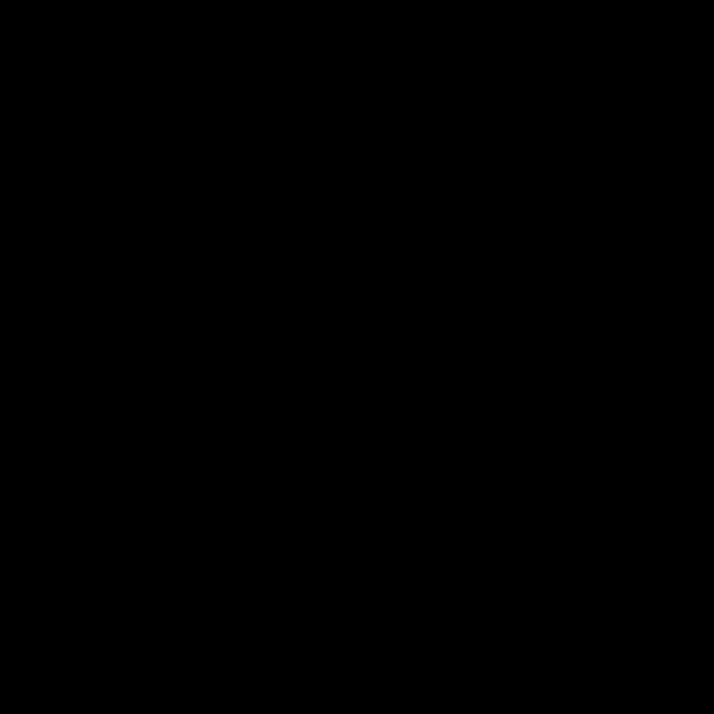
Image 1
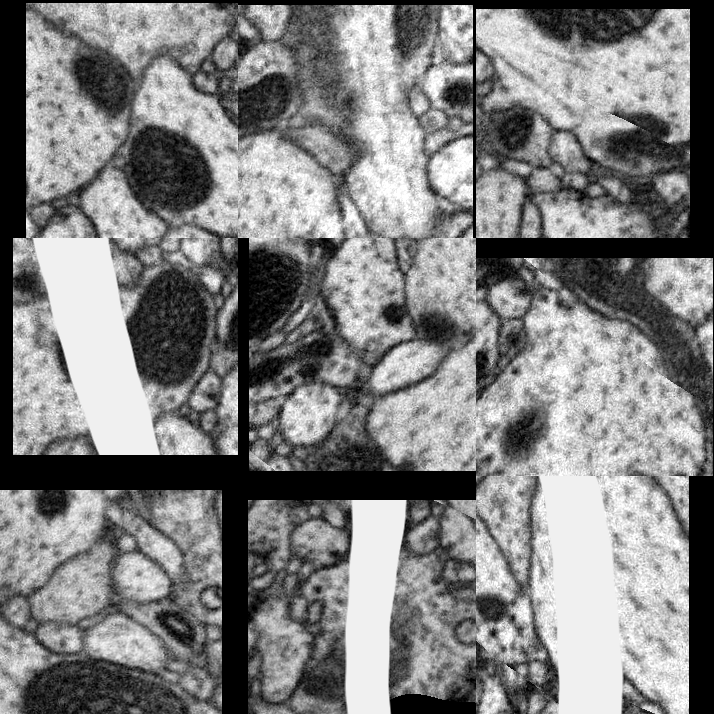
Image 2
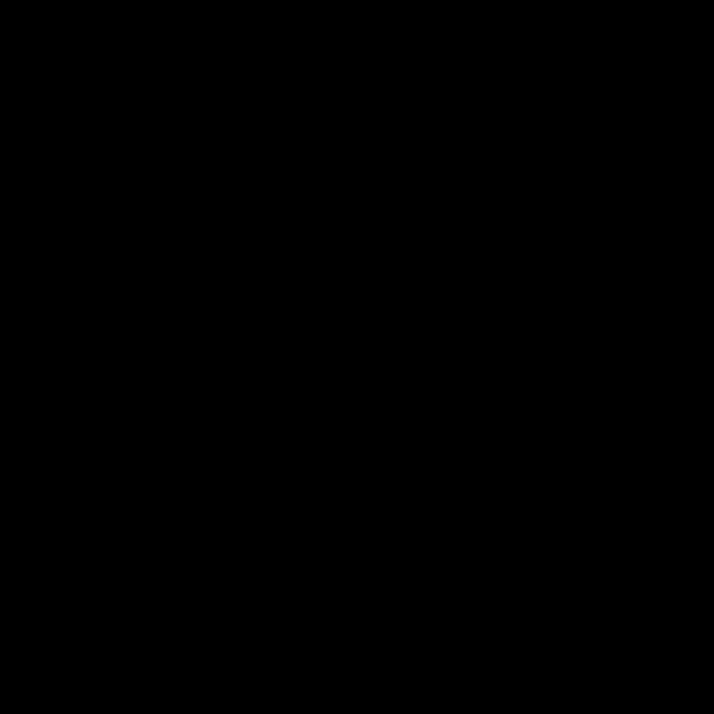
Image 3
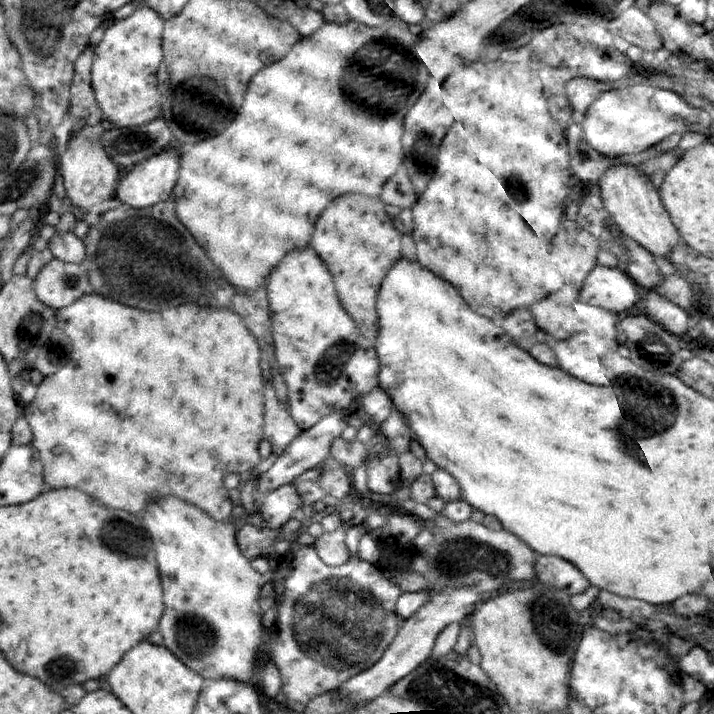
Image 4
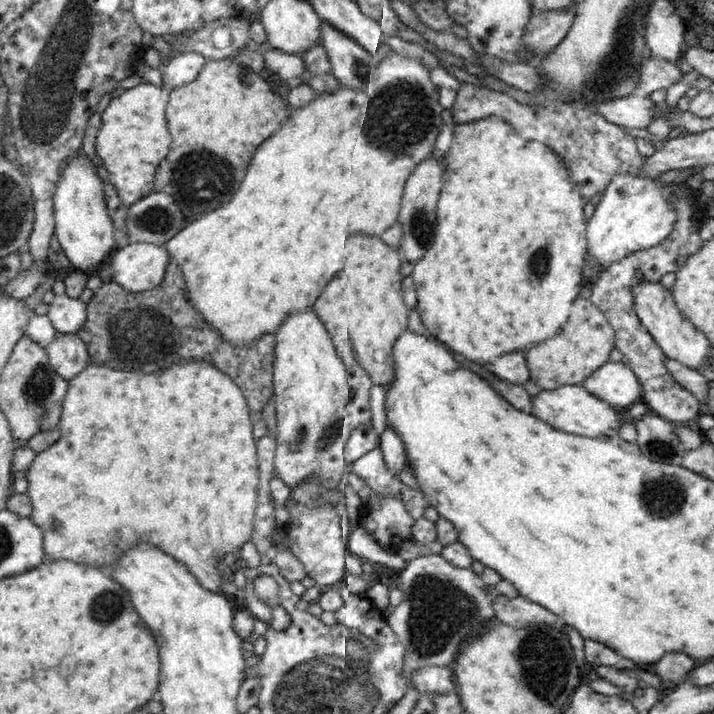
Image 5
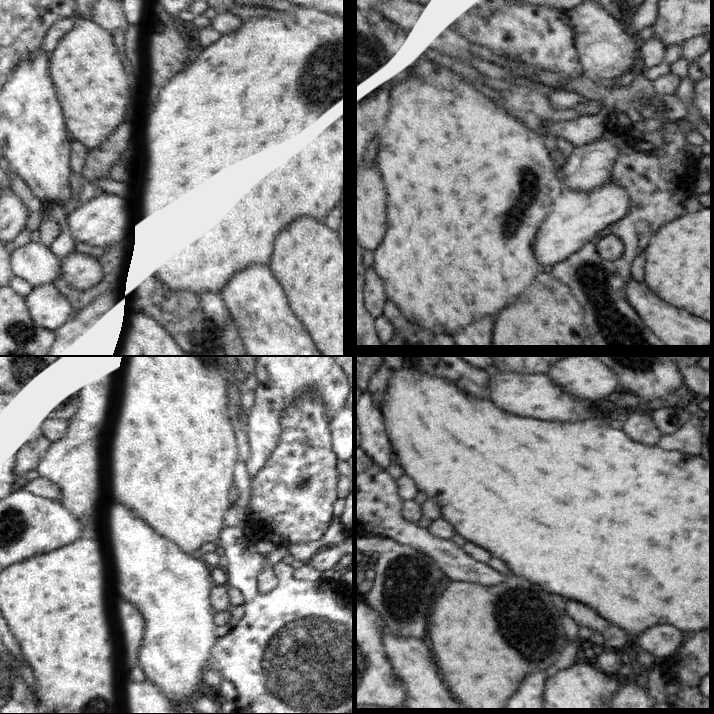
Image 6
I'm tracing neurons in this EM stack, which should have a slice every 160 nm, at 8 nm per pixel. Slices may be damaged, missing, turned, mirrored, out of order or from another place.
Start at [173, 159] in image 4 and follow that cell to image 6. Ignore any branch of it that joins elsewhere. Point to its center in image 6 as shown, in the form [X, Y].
[103, 222]

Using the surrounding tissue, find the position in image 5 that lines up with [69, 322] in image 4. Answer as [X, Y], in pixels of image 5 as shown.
[69, 401]

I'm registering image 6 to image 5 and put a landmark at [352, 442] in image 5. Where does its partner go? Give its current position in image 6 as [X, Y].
[335, 451]

